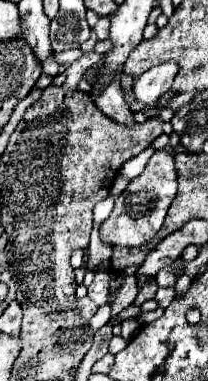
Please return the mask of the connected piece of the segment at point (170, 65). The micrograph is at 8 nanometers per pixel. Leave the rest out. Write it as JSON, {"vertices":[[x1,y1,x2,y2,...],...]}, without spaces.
{"vertices":[[165,61,157,67,153,67,151,71,147,73,141,73,137,79,135,79,135,85,133,85,133,93,135,97,147,105,147,107,155,107,157,99,171,89,173,85,173,79,179,71,179,65,175,61]]}

